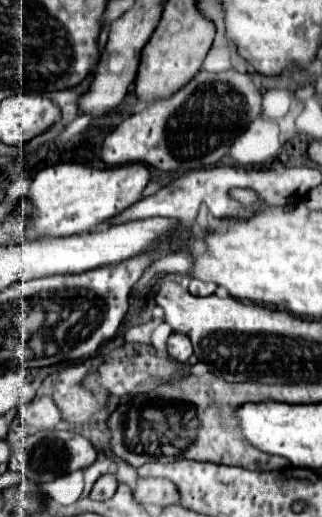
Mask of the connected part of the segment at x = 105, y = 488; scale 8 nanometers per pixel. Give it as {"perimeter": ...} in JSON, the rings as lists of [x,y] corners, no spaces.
{"perimeter":[[[103,474],[103,476],[95,482],[95,486],[93,486],[93,490],[91,490],[89,496],[93,496],[95,500],[105,500],[105,498],[111,498],[111,496],[115,494],[115,490],[117,490],[117,480],[115,480],[115,476],[113,476],[113,474]]]}

